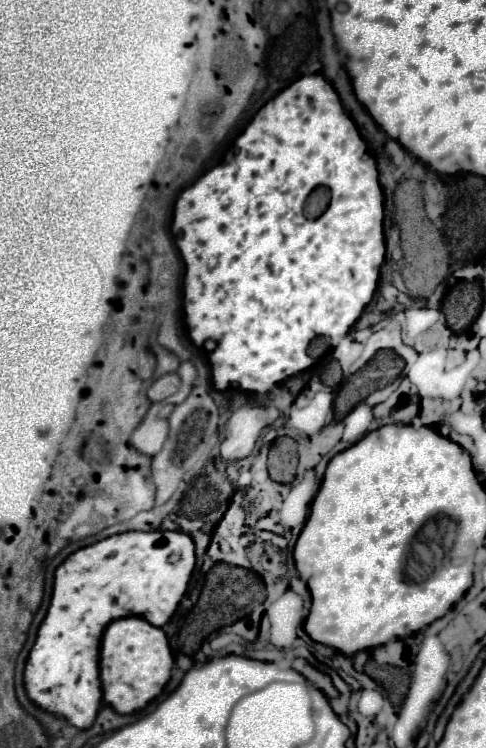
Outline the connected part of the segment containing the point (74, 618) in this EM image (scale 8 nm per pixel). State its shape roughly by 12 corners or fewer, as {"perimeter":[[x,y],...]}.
{"perimeter":[[185,532],[73,552],[25,666],[29,698],[79,730],[101,706],[99,646],[125,616],[177,610]]}

